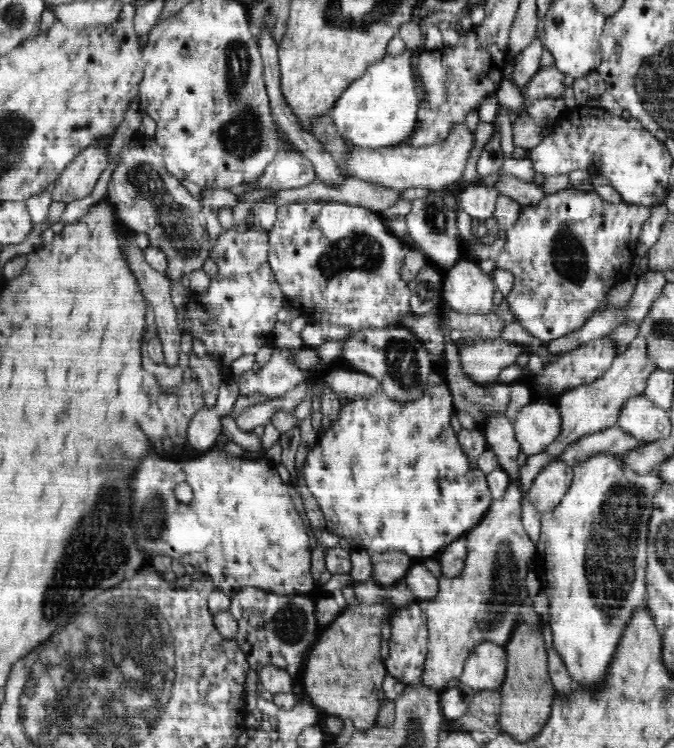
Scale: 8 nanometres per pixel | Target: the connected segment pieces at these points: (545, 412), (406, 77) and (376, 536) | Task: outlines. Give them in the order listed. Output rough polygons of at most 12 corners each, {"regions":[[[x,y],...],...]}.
{"regions":[[[533,400],[515,414],[515,439],[528,457],[558,436],[560,413]],[[387,53],[330,116],[348,144],[407,144],[418,117],[413,54]],[[418,400],[341,406],[308,454],[326,530],[437,557],[494,499]]]}

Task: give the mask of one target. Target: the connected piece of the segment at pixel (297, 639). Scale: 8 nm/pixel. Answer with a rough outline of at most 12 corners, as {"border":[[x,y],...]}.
{"border":[[242,588],[228,609],[249,668],[296,676],[320,628],[309,594]]}

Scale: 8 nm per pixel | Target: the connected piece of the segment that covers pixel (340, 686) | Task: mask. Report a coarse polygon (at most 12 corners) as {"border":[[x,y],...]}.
{"border":[[382,604],[346,608],[306,656],[315,710],[377,725]]}

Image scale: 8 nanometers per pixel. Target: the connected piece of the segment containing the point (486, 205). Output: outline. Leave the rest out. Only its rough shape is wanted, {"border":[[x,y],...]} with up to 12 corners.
{"border":[[463,186],[456,210],[471,218],[492,217],[496,187]]}

